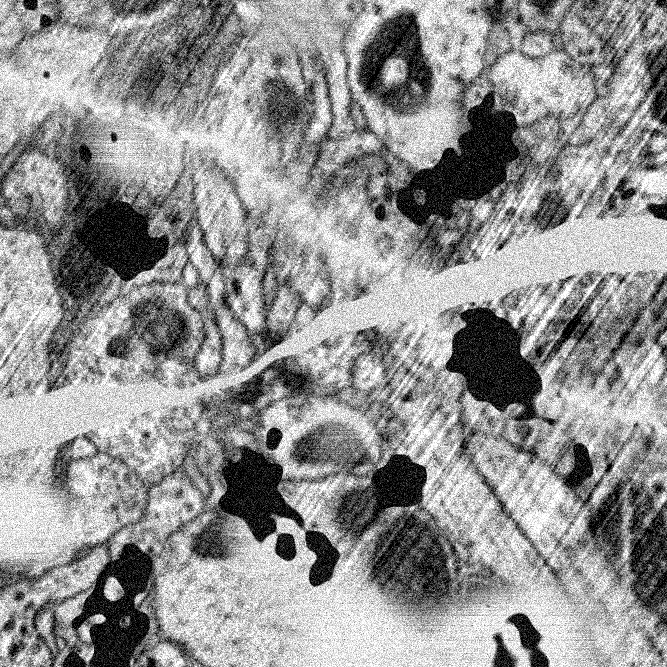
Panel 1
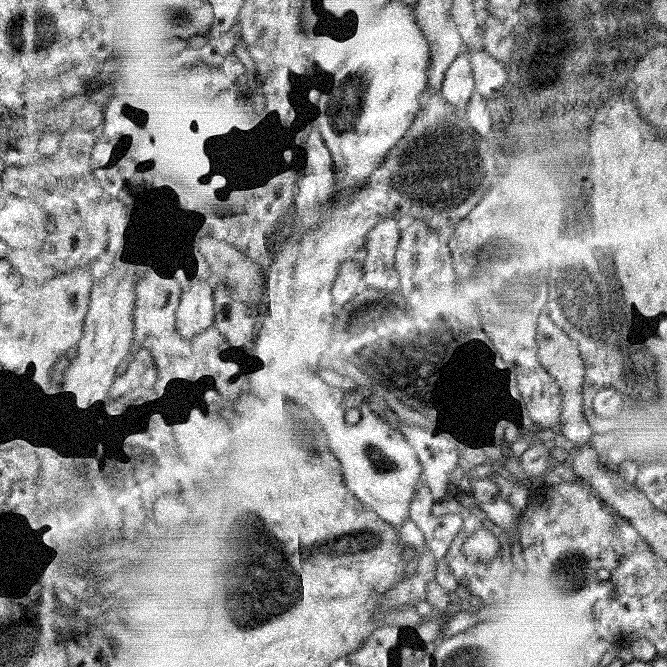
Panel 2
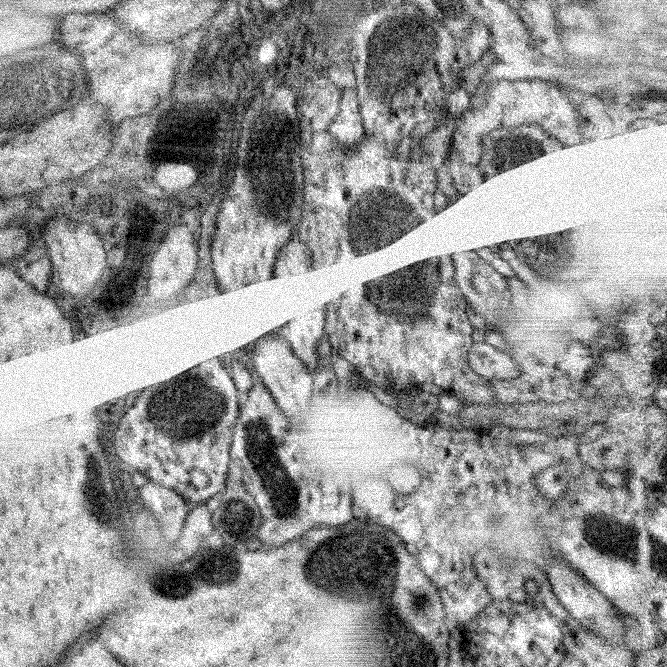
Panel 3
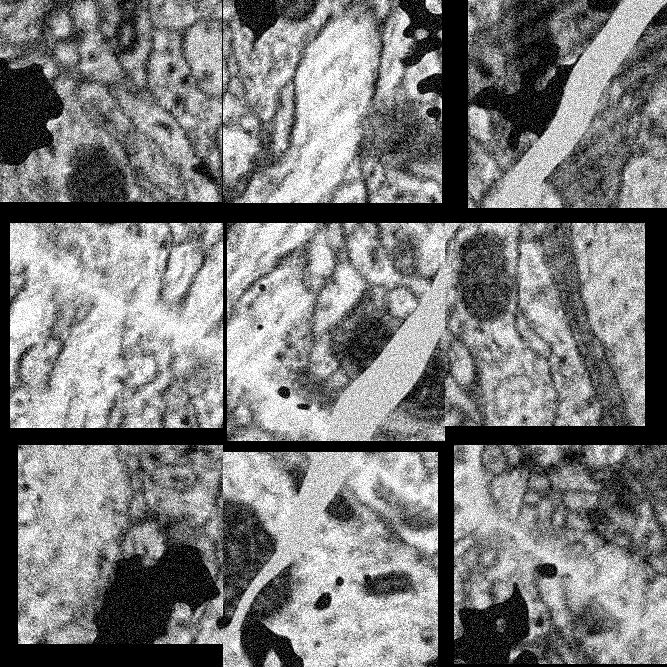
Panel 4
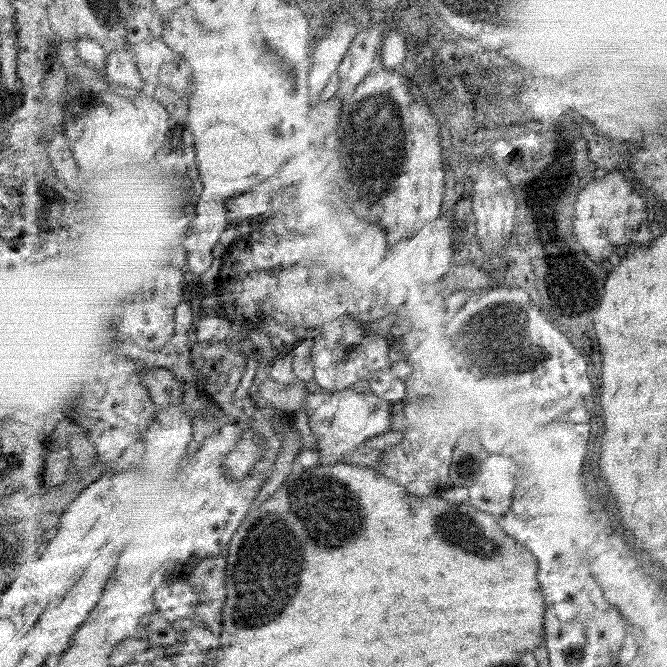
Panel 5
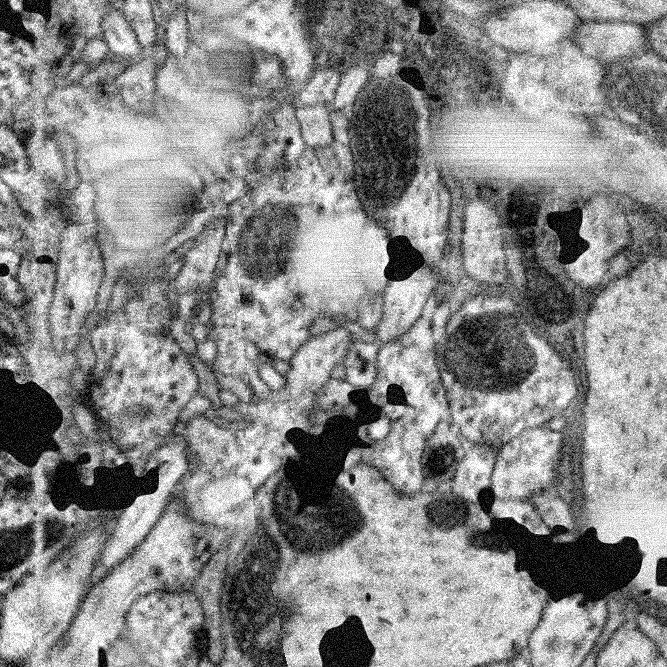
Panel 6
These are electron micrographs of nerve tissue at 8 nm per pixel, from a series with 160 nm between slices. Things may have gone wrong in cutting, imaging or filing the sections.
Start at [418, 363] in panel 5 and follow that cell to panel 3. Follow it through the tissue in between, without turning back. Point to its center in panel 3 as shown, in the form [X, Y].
[293, 474]

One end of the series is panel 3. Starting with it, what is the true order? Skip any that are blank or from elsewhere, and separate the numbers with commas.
3, 6, 5, 1, 4, 2

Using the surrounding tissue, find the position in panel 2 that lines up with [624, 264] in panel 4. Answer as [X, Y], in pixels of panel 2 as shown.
[658, 264]

